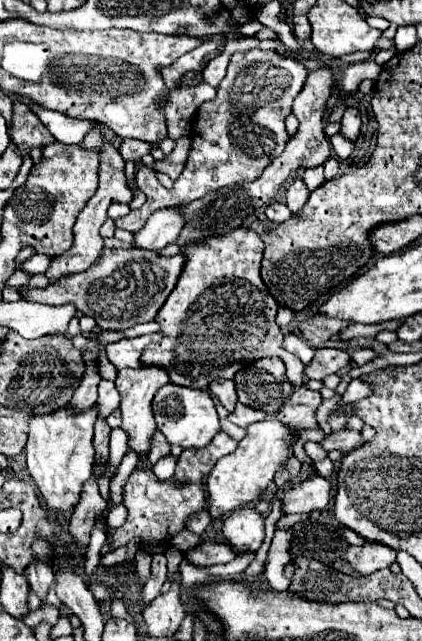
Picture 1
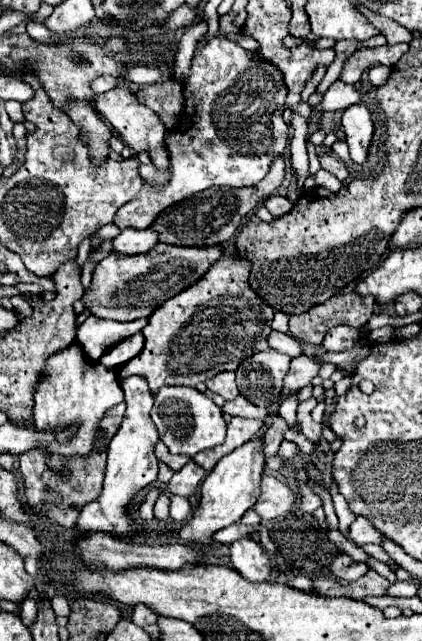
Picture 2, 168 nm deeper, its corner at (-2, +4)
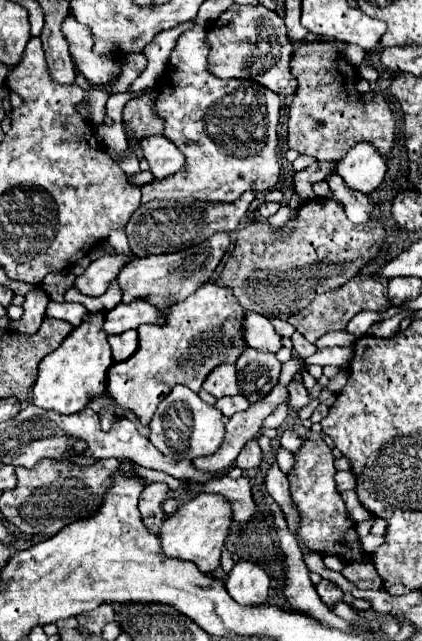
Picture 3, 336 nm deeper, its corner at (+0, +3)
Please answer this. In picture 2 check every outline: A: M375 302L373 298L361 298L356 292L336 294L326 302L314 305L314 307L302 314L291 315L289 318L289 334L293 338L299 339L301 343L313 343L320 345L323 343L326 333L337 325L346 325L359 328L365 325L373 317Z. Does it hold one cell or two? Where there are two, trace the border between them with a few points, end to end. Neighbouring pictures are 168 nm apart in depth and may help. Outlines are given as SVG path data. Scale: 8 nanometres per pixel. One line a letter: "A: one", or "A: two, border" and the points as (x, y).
A: one

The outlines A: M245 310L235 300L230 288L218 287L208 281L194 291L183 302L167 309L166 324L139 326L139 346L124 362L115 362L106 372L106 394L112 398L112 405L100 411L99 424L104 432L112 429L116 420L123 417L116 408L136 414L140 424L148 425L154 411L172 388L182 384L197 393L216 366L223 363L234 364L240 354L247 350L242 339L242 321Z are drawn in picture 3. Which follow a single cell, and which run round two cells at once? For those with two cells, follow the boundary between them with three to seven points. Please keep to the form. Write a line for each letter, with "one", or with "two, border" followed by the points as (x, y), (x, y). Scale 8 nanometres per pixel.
A: one

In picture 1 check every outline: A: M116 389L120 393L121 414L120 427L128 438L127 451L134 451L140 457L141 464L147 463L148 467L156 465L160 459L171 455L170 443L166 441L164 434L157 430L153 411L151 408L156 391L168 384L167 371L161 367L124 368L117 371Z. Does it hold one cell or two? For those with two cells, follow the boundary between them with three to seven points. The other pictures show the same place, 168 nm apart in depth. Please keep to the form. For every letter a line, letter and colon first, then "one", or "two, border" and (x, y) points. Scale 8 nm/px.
A: two, border (156, 429), (152, 435), (146, 462)

